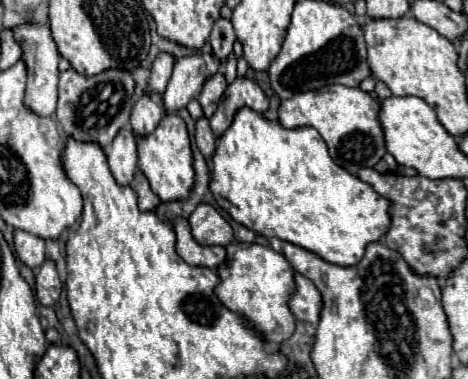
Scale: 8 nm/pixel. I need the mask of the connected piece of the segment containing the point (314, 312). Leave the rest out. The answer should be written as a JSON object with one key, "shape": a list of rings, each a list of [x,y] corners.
{"shape":[[[296,273],[294,281],[296,281],[296,295],[290,299],[290,309],[298,321],[312,323],[316,327],[322,311],[322,295],[310,279]]]}

